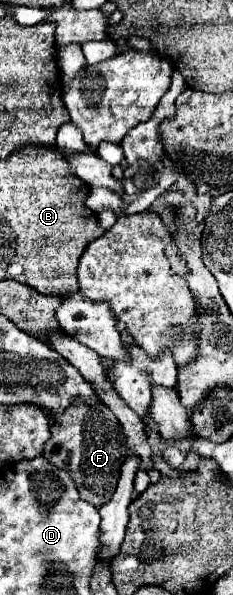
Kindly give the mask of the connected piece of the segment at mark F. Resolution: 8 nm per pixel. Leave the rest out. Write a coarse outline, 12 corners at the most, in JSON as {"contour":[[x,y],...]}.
{"contour":[[79,397],[51,413],[43,457],[105,505],[129,453],[121,423]]}

